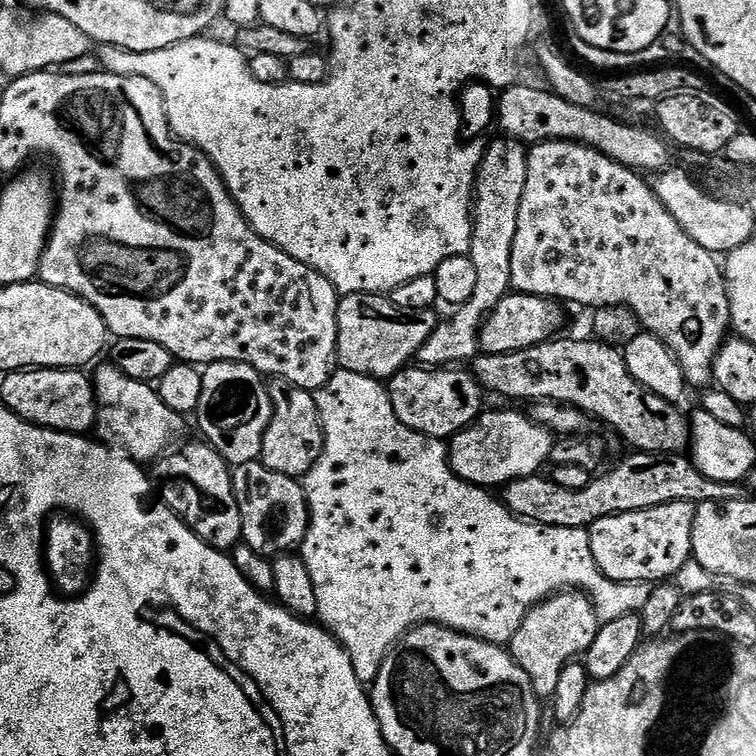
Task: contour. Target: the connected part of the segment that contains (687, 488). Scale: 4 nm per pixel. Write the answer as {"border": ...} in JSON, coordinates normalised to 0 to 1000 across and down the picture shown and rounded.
{"border":[[[837,597],[816,619],[795,623],[770,648],[749,648],[724,628],[710,627],[685,632],[667,642],[664,660],[669,671],[690,688],[716,696],[749,696],[775,698],[791,690],[791,685],[807,685],[812,680],[828,680],[839,675],[860,675],[881,664],[914,664],[933,667],[946,661],[991,660],[992,652],[983,639],[956,640],[934,632],[914,607],[905,601],[881,598]]]}

